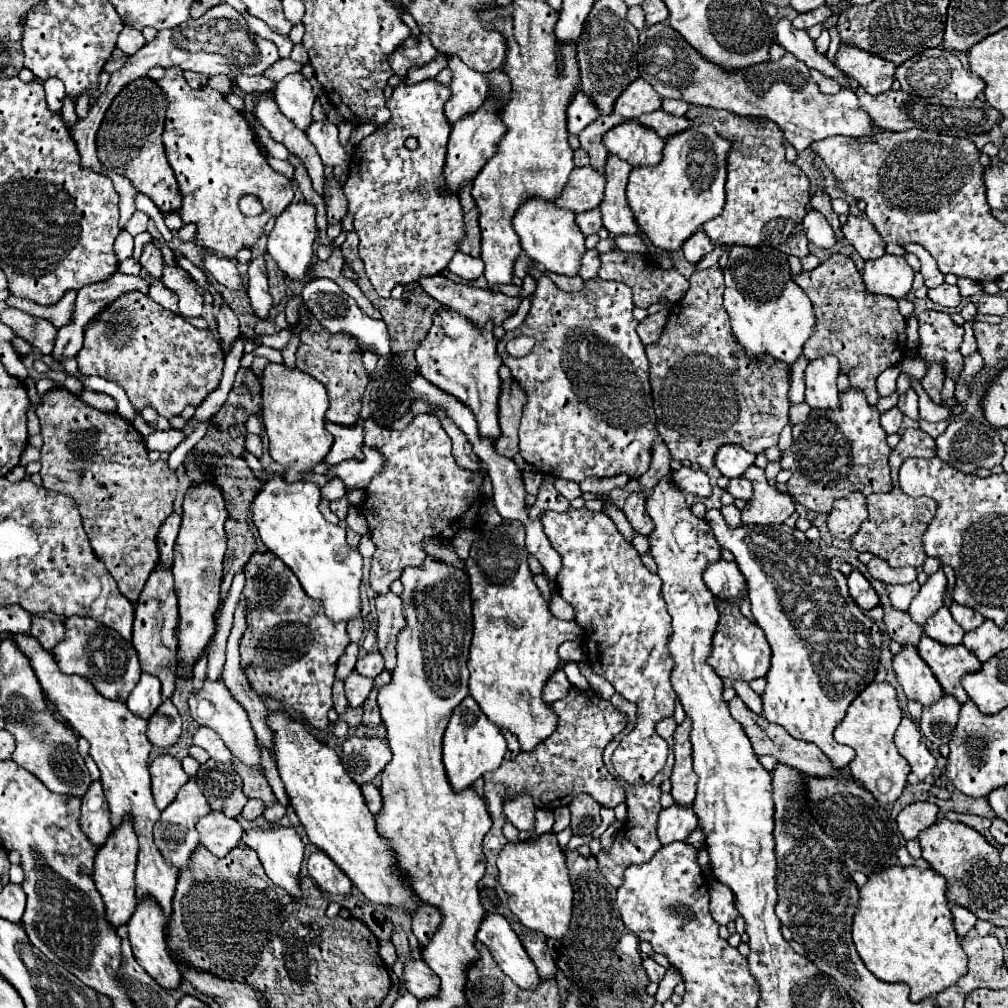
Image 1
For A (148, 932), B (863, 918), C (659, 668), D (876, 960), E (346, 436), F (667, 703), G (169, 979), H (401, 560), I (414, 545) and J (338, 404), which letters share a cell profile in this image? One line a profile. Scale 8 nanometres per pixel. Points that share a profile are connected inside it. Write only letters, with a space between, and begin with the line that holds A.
A G
B D
C F
E
H I
J

